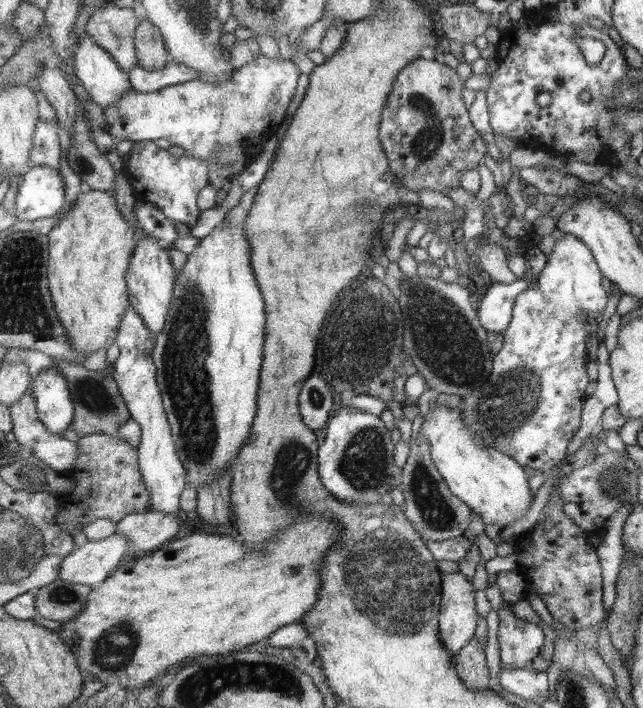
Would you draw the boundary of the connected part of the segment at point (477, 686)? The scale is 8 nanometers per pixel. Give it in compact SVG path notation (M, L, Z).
M476 639L470 640L454 658L456 672L462 683L466 685L466 689L470 691L488 689L490 676L486 667L484 649L484 643L478 643Z

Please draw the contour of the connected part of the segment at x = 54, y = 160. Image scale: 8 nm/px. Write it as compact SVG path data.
M56 121L37 122L33 147L30 151L29 166L48 165L59 169L60 166L60 141L58 140L58 123Z

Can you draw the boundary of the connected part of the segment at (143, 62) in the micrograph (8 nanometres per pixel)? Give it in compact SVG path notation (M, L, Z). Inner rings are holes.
M140 20L135 30L134 44L137 65L144 70L162 70L171 60L161 30L150 21Z

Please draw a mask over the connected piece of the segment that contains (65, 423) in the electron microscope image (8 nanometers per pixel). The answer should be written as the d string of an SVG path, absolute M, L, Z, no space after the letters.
M48 369L33 377L31 394L36 396L37 415L51 433L63 436L73 419L75 405L66 377L61 371Z

